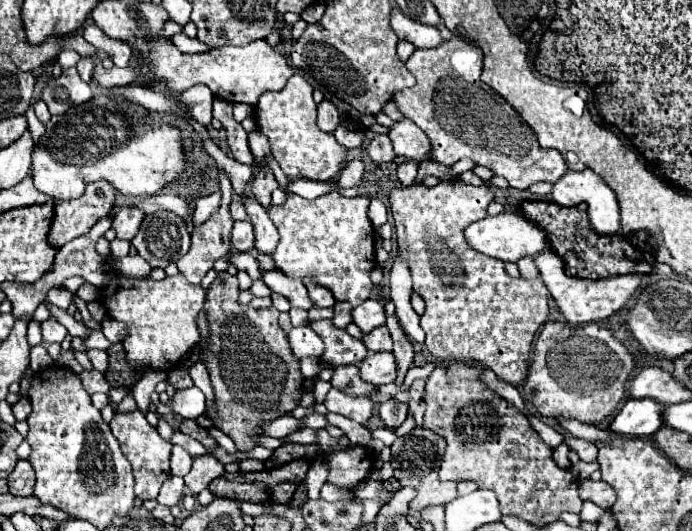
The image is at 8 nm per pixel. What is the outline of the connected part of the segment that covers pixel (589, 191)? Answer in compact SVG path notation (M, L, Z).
M568 171L562 175L554 185L552 185L552 201L560 205L578 205L578 203L588 203L588 217L590 225L598 235L616 235L620 233L620 209L614 191L592 171Z

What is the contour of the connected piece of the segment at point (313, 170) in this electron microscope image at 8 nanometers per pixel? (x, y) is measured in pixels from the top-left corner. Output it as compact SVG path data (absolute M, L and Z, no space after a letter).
M292 75L282 91L264 93L260 97L254 107L254 117L258 129L270 139L272 157L290 179L304 177L312 181L328 181L346 163L346 147L338 145L334 135L322 133L316 127L316 103L312 101L312 91L312 85L304 77Z

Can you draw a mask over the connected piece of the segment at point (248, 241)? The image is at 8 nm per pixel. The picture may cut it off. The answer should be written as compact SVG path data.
M234 221L232 247L240 253L254 249L254 231L252 231L250 221Z

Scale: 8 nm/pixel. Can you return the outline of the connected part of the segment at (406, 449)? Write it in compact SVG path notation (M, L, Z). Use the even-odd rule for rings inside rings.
M414 429L412 433L398 437L392 445L392 459L394 463L394 477L402 487L412 487L418 491L418 495L410 501L412 511L422 511L428 505L446 505L450 499L458 497L456 483L442 483L438 479L438 465L442 461L442 453L446 449L446 441L438 437L430 429Z

